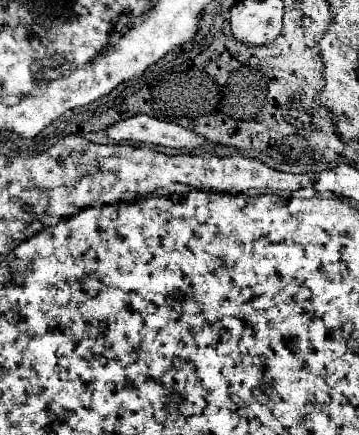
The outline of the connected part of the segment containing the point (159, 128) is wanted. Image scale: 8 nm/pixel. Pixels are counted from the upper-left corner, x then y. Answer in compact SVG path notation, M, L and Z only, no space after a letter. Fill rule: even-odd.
M137 114L131 118L125 118L121 122L111 124L105 130L107 138L121 142L121 140L133 140L133 142L145 142L145 144L161 144L169 148L197 148L197 146L213 146L211 142L199 138L195 132L177 126L173 122L163 122L147 114Z

